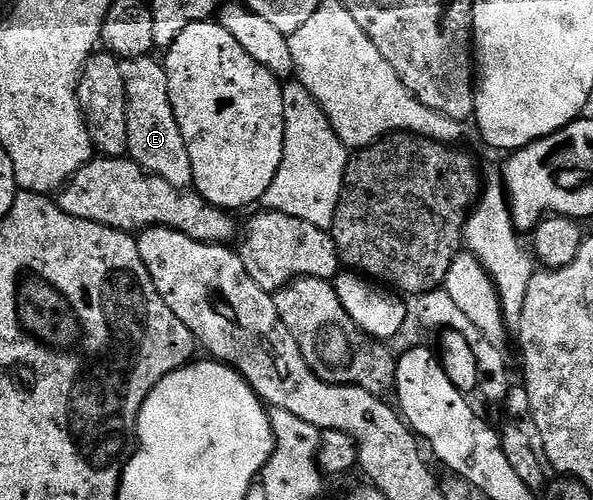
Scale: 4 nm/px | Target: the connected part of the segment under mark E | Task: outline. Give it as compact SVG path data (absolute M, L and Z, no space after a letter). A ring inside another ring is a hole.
M150 55L123 59L121 65L128 101L129 158L151 175L158 175L168 181L168 185L189 188L194 182L192 161L188 161L188 145L184 145L180 125L176 125L176 117L172 113L165 66L159 60L157 63Z

